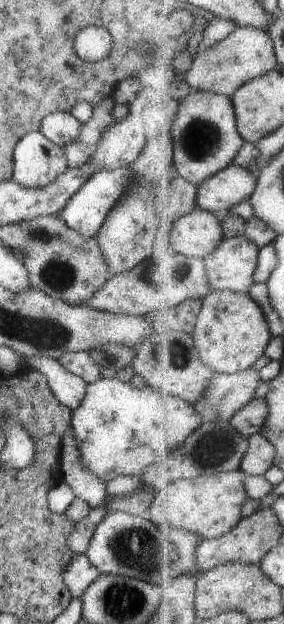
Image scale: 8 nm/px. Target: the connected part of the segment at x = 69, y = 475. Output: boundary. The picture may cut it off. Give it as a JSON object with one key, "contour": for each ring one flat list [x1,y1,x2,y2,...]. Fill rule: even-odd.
{"contour":[[70,426,67,427,61,440,59,467,62,482,71,488,75,498,86,501,91,509,102,507,108,498,105,484,79,464,77,445,71,435]]}

